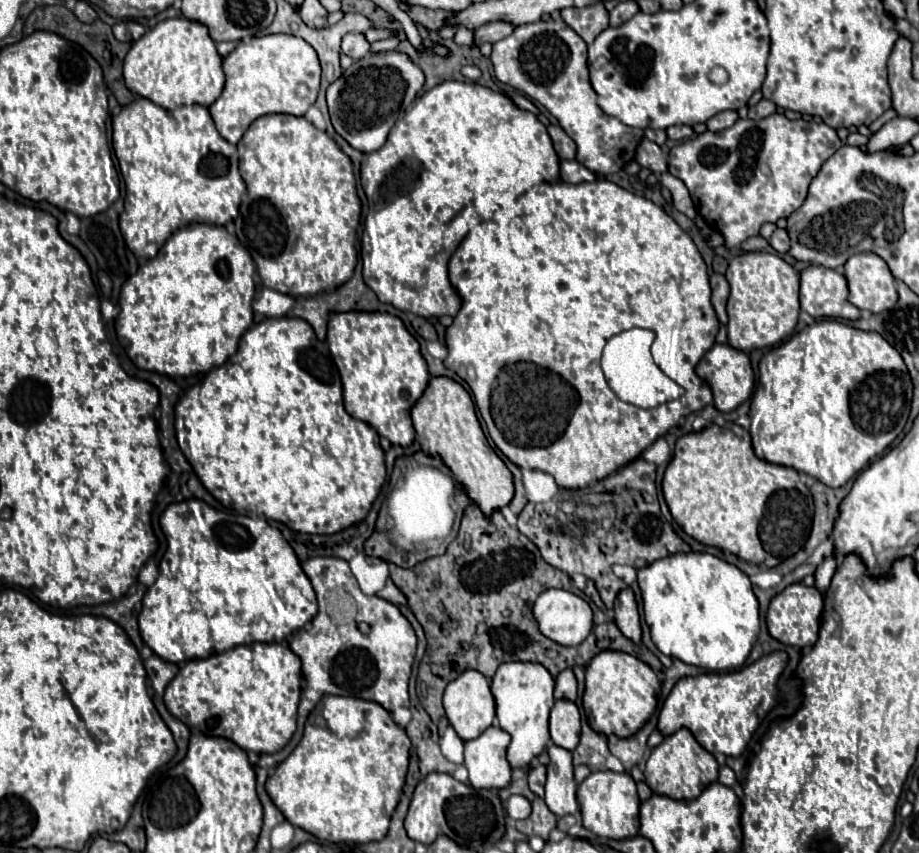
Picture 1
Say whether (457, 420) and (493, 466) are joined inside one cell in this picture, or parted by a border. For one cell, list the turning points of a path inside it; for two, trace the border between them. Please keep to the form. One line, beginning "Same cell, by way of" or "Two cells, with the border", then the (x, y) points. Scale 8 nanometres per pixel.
Same cell, by way of (466, 432)

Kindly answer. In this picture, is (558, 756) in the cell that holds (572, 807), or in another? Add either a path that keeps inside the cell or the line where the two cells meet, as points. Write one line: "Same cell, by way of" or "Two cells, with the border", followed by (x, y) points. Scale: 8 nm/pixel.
Same cell, by way of (569, 792)

